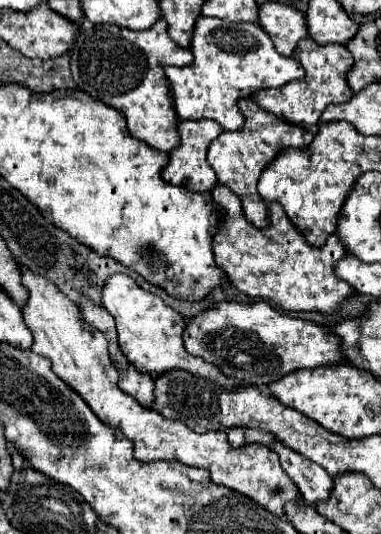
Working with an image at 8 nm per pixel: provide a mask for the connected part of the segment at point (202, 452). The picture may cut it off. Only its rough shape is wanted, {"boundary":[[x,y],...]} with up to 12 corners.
{"boundary":[[21,267],[31,351],[137,461],[179,461],[277,517],[303,497],[259,443],[233,449],[117,387],[107,339]]}

